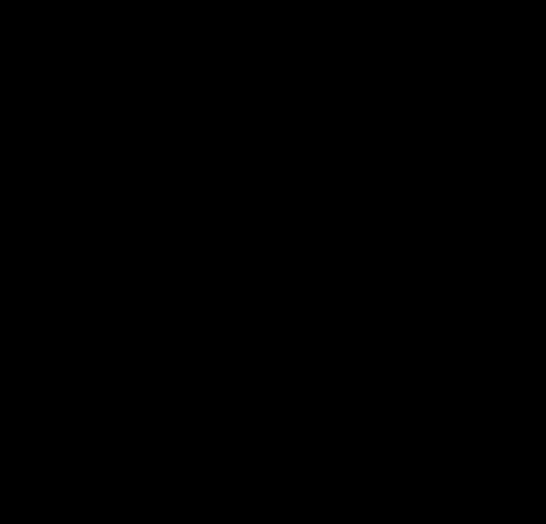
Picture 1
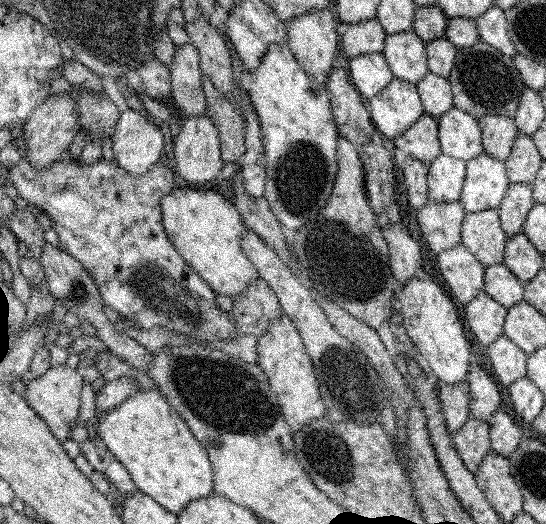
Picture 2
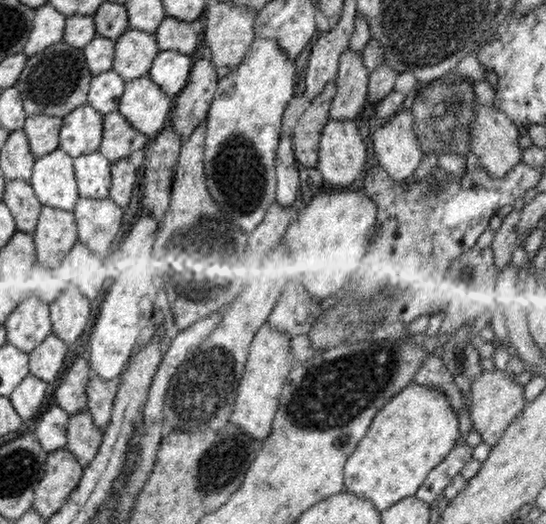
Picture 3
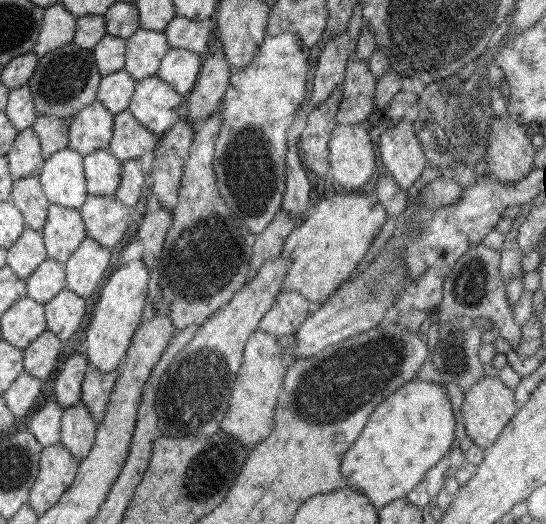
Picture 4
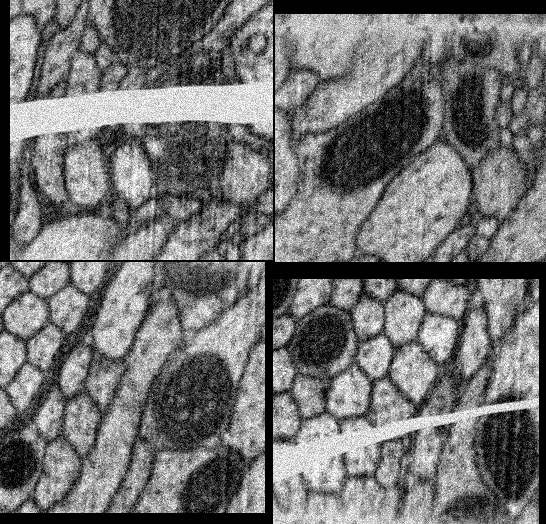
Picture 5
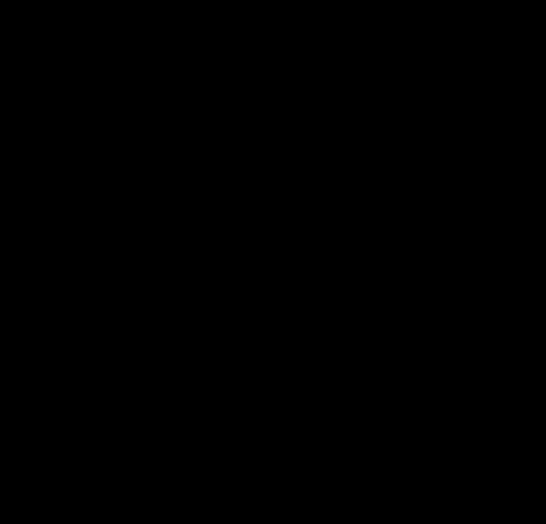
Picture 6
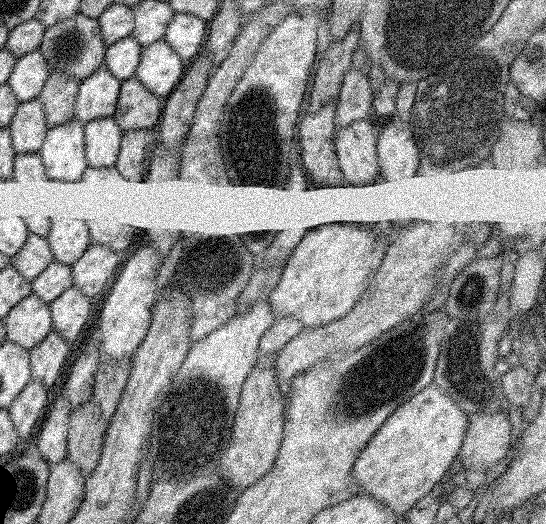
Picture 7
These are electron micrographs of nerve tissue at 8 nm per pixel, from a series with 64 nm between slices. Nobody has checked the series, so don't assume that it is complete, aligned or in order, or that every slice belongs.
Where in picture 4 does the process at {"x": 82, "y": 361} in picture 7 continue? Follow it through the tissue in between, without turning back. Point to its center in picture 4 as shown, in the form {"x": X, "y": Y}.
{"x": 68, "y": 388}

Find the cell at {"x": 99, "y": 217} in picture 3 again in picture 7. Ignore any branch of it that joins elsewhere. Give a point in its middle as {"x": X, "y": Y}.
{"x": 109, "y": 227}

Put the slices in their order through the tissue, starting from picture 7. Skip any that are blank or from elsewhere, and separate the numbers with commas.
7, 5, 4, 3, 2

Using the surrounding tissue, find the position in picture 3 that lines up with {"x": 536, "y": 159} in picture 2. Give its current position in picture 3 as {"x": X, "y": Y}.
{"x": 1, "y": 158}

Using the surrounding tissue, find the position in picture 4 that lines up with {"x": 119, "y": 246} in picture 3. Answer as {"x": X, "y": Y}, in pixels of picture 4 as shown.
{"x": 127, "y": 243}

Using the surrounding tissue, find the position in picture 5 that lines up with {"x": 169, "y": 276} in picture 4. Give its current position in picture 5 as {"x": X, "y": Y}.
{"x": 171, "y": 275}

